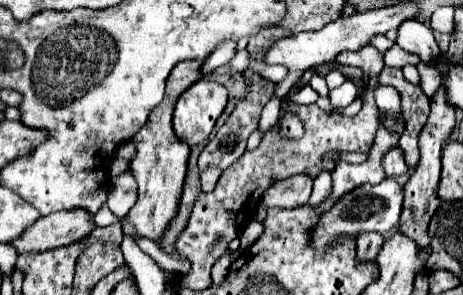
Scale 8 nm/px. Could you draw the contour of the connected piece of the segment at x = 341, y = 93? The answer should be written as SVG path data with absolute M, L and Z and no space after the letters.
M345 81L341 87L337 87L329 93L329 99L331 99L333 107L347 107L349 103L355 101L357 95L359 95L357 85L353 81Z

